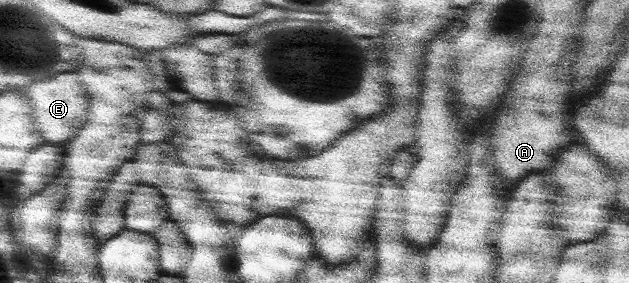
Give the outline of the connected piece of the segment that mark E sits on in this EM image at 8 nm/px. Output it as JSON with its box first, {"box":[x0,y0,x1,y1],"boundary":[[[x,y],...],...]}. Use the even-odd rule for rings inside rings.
{"box":[27,72,91,145],"boundary":[[[79,72],[59,74],[51,80],[33,84],[29,86],[27,94],[35,102],[35,124],[37,124],[37,130],[47,140],[47,144],[67,145],[69,140],[79,136],[83,125],[91,120],[91,92],[87,92],[87,84],[83,84],[83,78]]]}

